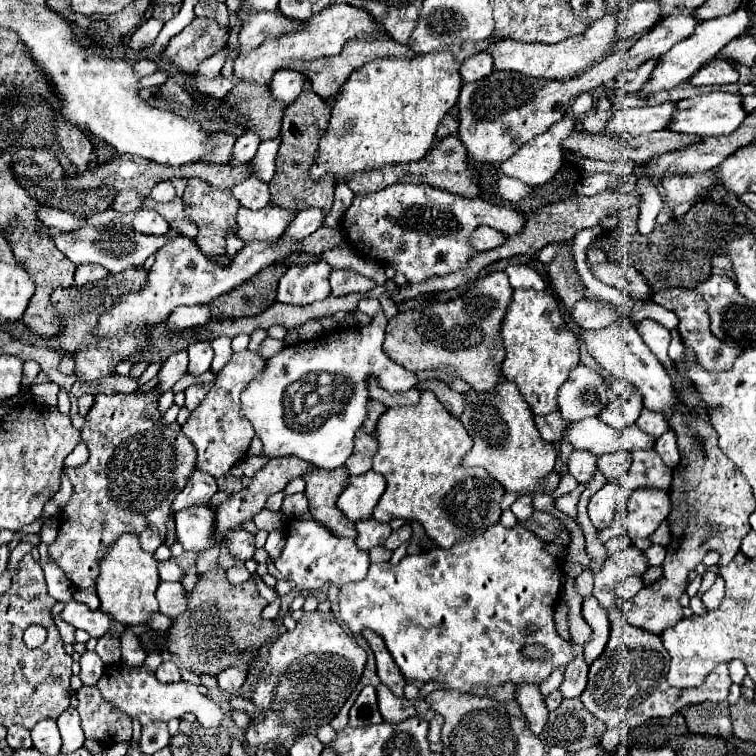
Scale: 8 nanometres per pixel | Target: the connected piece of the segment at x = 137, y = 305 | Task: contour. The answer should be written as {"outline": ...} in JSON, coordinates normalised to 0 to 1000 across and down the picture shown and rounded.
{"outline":[[[234,312],[224,317],[208,336],[205,349],[197,357],[197,370],[189,384],[168,389],[165,394],[157,394],[155,402],[149,402],[147,410],[142,410],[128,431],[131,450],[126,455],[110,458],[99,468],[102,479],[102,500],[104,503],[131,503],[136,497],[144,497],[152,492],[152,481],[165,476],[168,471],[189,463],[192,458],[192,442],[197,431],[213,429],[224,413],[229,413],[234,405],[255,405],[255,402],[274,402],[282,394],[313,381],[319,373],[348,357],[351,352],[358,352],[364,344],[374,344],[390,331],[393,320],[369,315],[366,320],[327,320],[324,328],[300,349],[292,352],[282,344],[276,344],[255,317],[247,312]]]}

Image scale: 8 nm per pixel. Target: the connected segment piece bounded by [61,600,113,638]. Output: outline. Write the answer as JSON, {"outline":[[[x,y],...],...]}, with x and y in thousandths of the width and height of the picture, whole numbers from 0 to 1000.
{"outline":[[[99,794],[86,799],[81,817],[86,823],[97,825],[99,831],[118,836],[118,841],[123,841],[123,844],[134,844],[136,839],[142,839],[149,825],[149,817],[144,812],[139,812],[134,807],[120,807],[115,799],[107,799]]]}

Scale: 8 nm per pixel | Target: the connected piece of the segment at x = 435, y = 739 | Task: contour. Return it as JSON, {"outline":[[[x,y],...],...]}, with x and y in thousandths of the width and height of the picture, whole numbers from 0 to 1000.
{"outline":[[[581,944],[573,947],[573,952],[567,955],[567,989],[573,995],[583,995],[583,955],[586,950]]]}

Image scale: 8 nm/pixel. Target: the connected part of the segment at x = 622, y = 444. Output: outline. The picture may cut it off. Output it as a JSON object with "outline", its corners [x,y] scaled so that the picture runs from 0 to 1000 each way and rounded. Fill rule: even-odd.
{"outline":[[[790,550],[755,561],[745,582],[753,582],[763,595],[782,595],[790,603],[813,595],[858,595],[866,587],[866,579],[840,561],[827,569],[811,569],[811,563],[795,558]]]}

